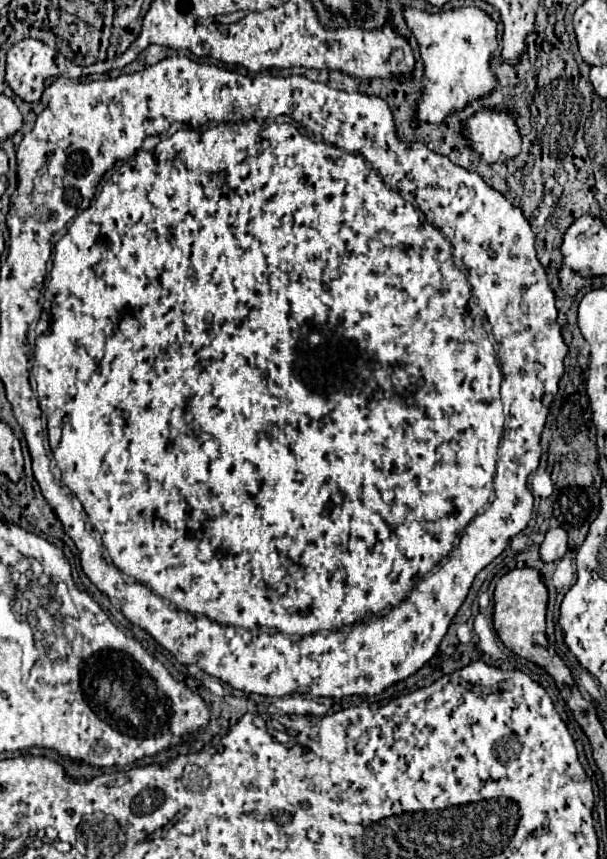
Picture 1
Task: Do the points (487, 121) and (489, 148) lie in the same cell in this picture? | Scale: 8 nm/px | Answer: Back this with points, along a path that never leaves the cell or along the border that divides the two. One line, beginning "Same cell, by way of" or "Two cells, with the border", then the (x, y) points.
Same cell, by way of (487, 135)

